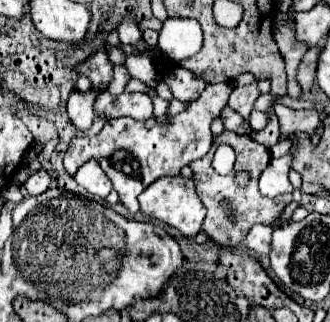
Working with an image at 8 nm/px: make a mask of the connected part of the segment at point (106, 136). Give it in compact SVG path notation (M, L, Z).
M209 84L203 94L195 100L189 102L187 108L171 116L167 122L159 124L155 118L147 120L133 120L129 116L115 118L105 128L101 134L95 138L83 140L83 138L73 138L69 142L69 148L65 152L63 164L66 171L74 176L81 164L87 160L97 160L103 172L111 178L113 188L119 192L121 202L129 208L129 212L139 212L137 196L157 178L161 176L177 176L183 166L189 166L193 160L203 158L211 144L213 144L213 134L211 134L211 122L221 114L221 108L227 104L229 92L233 90L233 84Z

